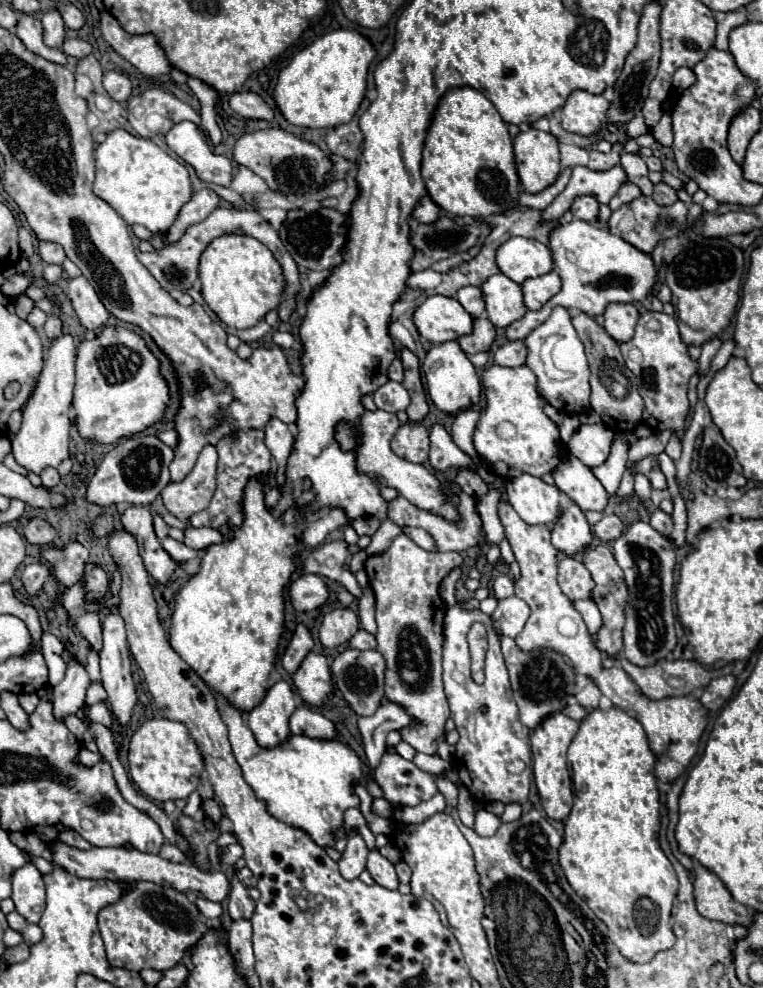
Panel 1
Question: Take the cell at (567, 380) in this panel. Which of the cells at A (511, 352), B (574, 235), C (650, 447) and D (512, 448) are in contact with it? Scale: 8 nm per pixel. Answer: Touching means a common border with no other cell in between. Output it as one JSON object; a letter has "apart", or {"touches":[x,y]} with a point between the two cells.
{"A":{"touches":[526,350]},"B":{"touches":[548,317]},"C":"apart","D":{"touches":[536,382]}}

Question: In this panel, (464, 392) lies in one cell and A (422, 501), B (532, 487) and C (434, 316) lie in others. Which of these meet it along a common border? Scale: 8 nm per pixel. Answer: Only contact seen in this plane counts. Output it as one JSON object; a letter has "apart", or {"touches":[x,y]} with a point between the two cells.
{"A":"apart","B":"apart","C":{"touches":[444,341]}}

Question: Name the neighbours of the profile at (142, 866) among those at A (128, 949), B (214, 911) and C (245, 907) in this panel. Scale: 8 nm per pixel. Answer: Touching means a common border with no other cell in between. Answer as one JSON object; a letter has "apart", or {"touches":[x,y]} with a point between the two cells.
{"A":{"touches":[166,886]},"B":{"touches":[209,899]},"C":{"touches":[228,891]}}

